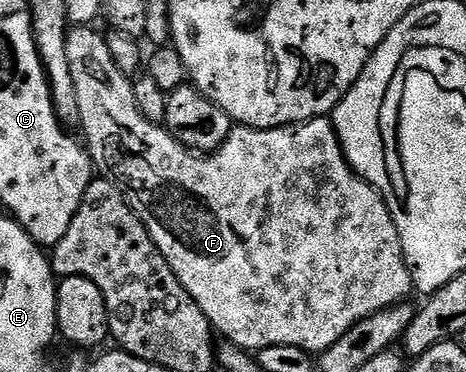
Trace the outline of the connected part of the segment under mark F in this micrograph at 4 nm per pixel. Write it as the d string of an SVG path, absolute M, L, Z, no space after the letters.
M72 26L66 38L66 59L70 61L70 75L74 77L74 87L78 90L79 127L84 128L83 143L92 158L95 171L121 188L129 206L146 226L150 238L154 238L154 246L158 246L158 250L162 250L162 258L170 262L170 270L174 270L178 282L182 282L190 298L194 298L202 314L206 314L213 329L219 335L221 332L227 343L236 344L245 350L259 350L266 346L298 346L310 354L319 354L334 346L334 342L338 342L352 326L368 315L407 301L410 297L408 295L413 295L410 270L406 266L402 242L398 238L398 226L394 226L394 218L380 197L379 190L366 183L348 165L331 119L304 120L300 124L285 124L282 128L236 126L220 148L207 154L193 152L185 144L178 143L167 128L150 123L142 110L138 110L138 102L134 102L132 80L124 76L118 66L114 66L107 39L101 33L99 36L94 29L92 26Z

